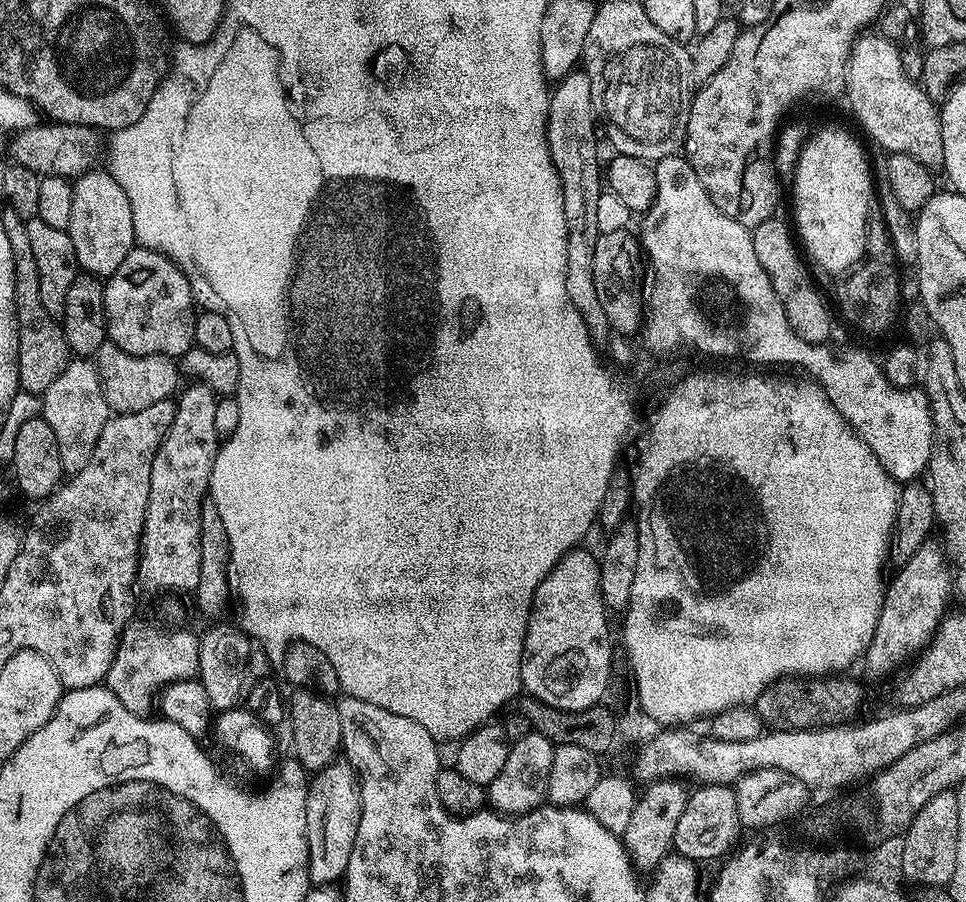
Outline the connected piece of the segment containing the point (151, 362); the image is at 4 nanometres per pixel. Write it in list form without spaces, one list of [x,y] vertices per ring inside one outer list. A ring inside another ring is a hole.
[[[105,342],[96,351],[94,363],[102,382],[102,394],[109,409],[116,414],[146,410],[146,406],[154,406],[154,402],[169,399],[173,395],[171,392],[177,391],[176,383],[182,380],[182,373],[173,357],[158,354],[126,354],[126,350],[111,342]]]

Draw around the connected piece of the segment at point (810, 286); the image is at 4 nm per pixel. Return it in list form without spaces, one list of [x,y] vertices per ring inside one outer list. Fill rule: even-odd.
[[[780,219],[767,220],[757,228],[751,229],[754,254],[758,254],[758,262],[762,262],[762,270],[766,270],[774,292],[778,294],[786,310],[786,318],[794,334],[798,334],[798,338],[802,338],[807,344],[828,344],[832,336],[832,312],[828,309],[819,286],[812,281],[812,276],[808,273],[809,265],[794,239],[789,221],[787,224]]]

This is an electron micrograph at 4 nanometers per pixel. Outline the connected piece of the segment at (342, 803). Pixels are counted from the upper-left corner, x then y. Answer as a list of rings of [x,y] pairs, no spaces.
[[[337,762],[311,779],[306,798],[306,842],[308,878],[313,885],[332,886],[343,881],[346,866],[350,866],[350,850],[354,850],[359,817],[360,785],[351,764]]]

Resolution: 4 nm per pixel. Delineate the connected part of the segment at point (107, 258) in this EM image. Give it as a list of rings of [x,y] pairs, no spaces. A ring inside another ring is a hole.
[[[93,170],[85,176],[75,177],[74,210],[70,214],[68,233],[74,242],[77,265],[87,275],[107,278],[122,266],[126,254],[137,247],[134,234],[134,214],[130,214],[130,198],[113,178],[111,171]]]

